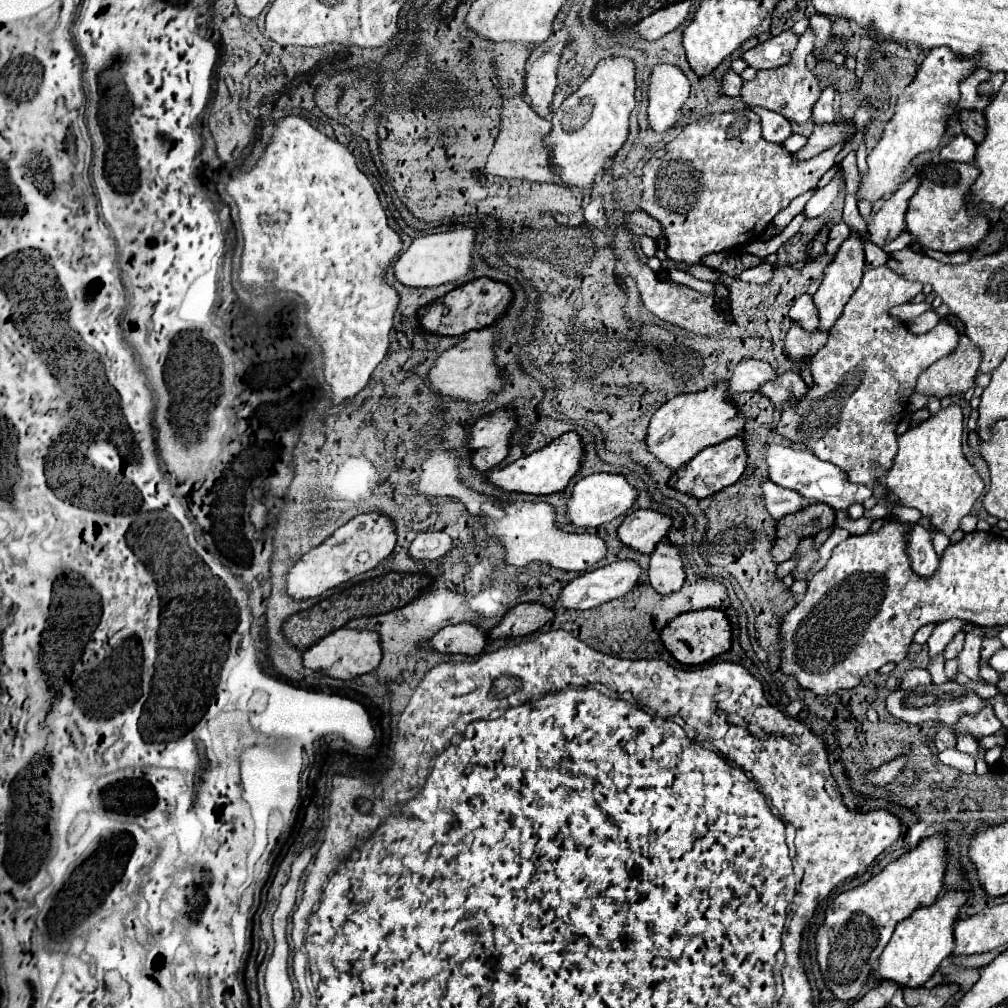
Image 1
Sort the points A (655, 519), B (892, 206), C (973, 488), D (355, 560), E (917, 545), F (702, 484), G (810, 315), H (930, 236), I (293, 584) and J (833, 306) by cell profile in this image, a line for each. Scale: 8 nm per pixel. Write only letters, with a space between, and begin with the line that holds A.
A
B
C
D I
E
F
G
H
J

